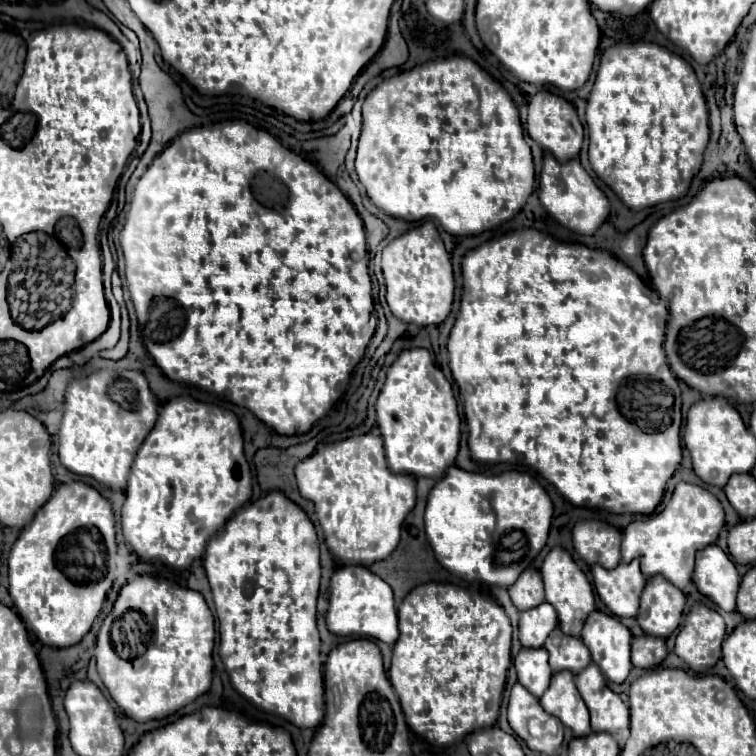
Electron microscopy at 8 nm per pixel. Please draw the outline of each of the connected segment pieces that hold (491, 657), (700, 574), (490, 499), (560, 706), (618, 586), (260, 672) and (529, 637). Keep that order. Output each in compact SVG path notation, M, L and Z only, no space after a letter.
M423 583L415 587L399 605L399 639L393 649L389 681L401 701L407 725L433 743L453 743L457 737L473 733L477 727L491 727L499 715L501 693L511 665L511 621L503 607L485 593L475 597L443 583Z
M709 545L697 553L693 581L697 589L723 611L735 611L735 597L741 577L733 561L719 545Z
M453 465L429 493L425 533L437 561L451 573L509 587L543 549L551 517L551 499L531 475L519 471L481 475Z
M571 671L555 673L549 689L539 701L549 715L559 717L561 723L573 729L577 737L585 737L591 733L589 711L575 687L575 675Z
M637 559L631 563L619 563L615 569L601 565L591 567L593 585L601 601L617 617L635 617L639 609L639 597L645 587L645 577L639 571Z
M279 491L245 505L229 519L229 523L225 523L215 539L209 539L203 565L219 617L219 655L233 687L255 705L279 713L301 729L317 727L325 715L321 640L315 625L321 564L317 533L305 511Z
M551 603L521 611L519 619L519 641L523 647L543 647L547 635L557 627L557 611Z

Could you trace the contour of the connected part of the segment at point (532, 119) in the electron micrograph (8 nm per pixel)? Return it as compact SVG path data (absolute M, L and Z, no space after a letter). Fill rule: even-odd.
M539 91L537 95L531 97L529 117L527 117L527 133L543 149L551 151L555 155L555 159L561 163L577 157L579 149L583 145L583 125L577 117L575 107L551 91Z

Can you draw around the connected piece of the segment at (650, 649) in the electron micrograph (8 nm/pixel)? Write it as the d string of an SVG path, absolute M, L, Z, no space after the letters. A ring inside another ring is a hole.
M641 635L633 641L631 647L631 661L635 667L655 667L667 657L667 647L665 639L661 637L651 637L651 635Z

